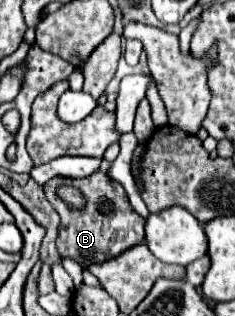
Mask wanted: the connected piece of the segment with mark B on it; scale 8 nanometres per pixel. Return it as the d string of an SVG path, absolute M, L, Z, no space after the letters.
M94 172L80 180L52 178L50 182L44 184L46 198L50 200L50 196L54 196L56 188L62 184L70 184L70 186L78 188L82 192L82 196L86 196L86 208L76 210L76 208L70 208L70 204L62 204L62 200L58 200L58 204L54 204L56 212L62 218L60 232L56 238L56 248L58 248L60 258L72 258L82 268L88 270L90 264L100 264L102 260L112 260L114 256L120 256L122 252L126 252L126 248L134 248L134 244L140 244L144 240L146 218L142 218L130 206L130 200L128 200L124 188L118 182L110 180L108 174Z

